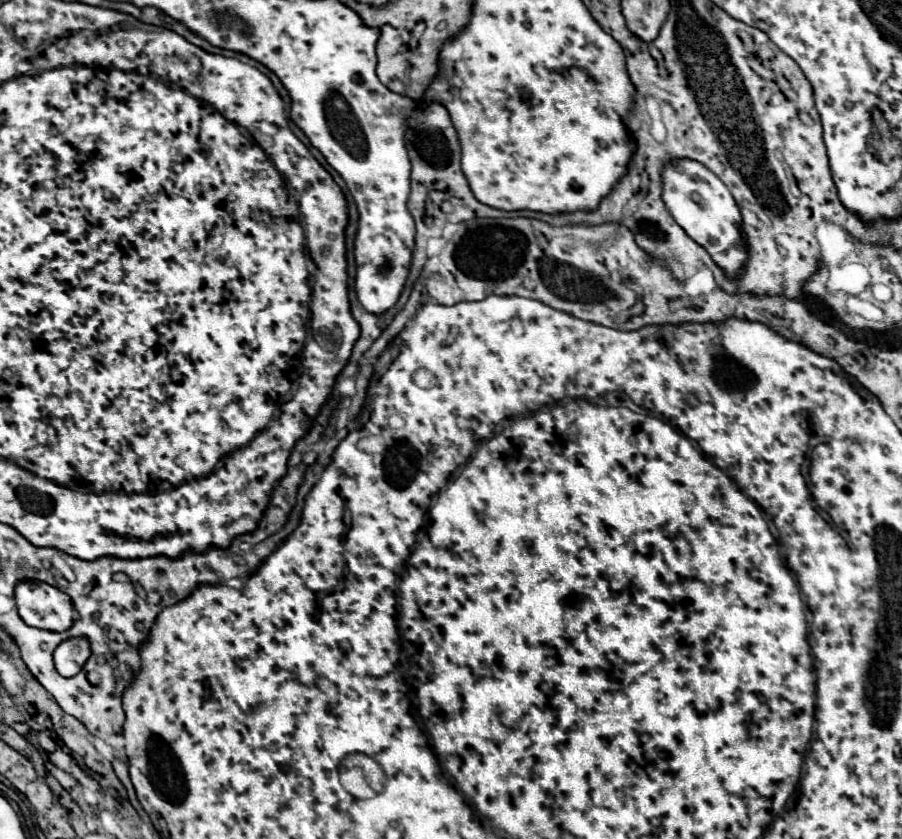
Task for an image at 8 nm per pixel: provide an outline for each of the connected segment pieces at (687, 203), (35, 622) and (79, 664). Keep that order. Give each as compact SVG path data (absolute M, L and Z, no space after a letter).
M673 159L663 165L663 203L671 217L685 229L685 233L703 245L713 261L725 269L729 277L743 271L747 261L747 245L741 235L741 213L739 207L725 187L725 183L709 171L705 165L693 159Z
M21 581L15 587L15 601L21 619L39 629L67 631L73 623L71 597L41 581Z
M67 639L55 649L55 667L63 677L73 677L83 669L89 655L91 645L87 643L87 639Z

